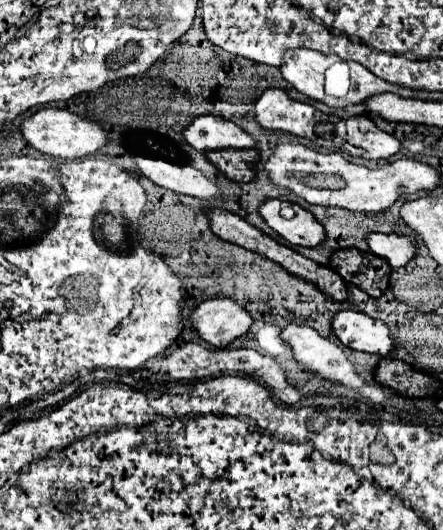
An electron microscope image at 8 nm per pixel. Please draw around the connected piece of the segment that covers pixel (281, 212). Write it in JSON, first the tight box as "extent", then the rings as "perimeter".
{"extent":[260,200,326,248],"perimeter":[[[266,200],[260,206],[260,216],[266,224],[278,232],[286,242],[294,246],[316,248],[326,242],[322,224],[312,212],[286,200]]]}

